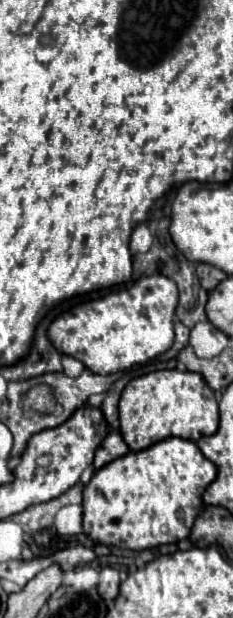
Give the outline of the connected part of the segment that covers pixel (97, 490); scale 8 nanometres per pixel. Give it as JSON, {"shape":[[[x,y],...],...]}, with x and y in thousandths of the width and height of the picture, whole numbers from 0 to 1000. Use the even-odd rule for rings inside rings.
{"shape":[[[717,707],[614,730],[554,730],[545,736],[416,759],[391,778],[356,791],[356,859],[382,872],[494,882],[562,892],[622,892],[708,879],[760,879],[794,872],[845,830],[871,824],[863,801],[880,788],[931,772],[931,756],[854,730],[828,714]]]}

